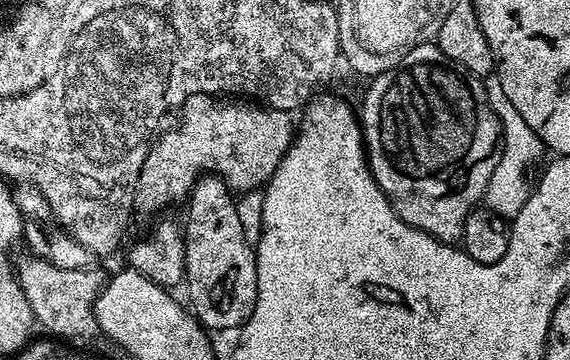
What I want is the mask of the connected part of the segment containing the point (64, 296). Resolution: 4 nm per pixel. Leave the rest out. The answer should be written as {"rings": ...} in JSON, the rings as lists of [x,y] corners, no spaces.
{"rings":[[[44,256],[29,257],[21,266],[16,266],[17,281],[23,287],[23,295],[27,295],[27,303],[31,303],[33,320],[49,332],[46,334],[57,339],[67,339],[63,337],[89,337],[98,332],[93,308],[105,286],[107,273],[97,268],[76,271],[60,269]]]}

